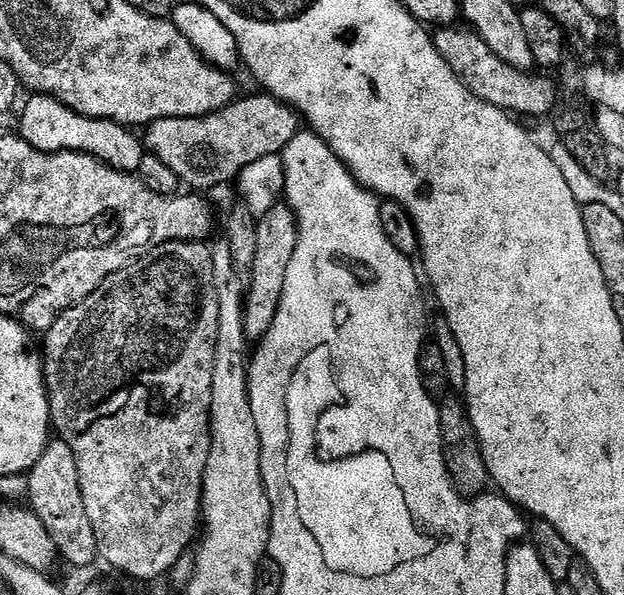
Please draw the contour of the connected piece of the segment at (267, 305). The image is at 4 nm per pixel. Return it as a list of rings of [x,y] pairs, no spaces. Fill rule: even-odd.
[[[280,202],[269,207],[264,217],[256,220],[257,257],[254,259],[250,289],[246,294],[244,305],[244,325],[249,341],[259,341],[266,333],[284,296],[284,286],[288,280],[288,267],[292,265],[295,247],[300,241],[300,228],[296,215],[287,203]]]

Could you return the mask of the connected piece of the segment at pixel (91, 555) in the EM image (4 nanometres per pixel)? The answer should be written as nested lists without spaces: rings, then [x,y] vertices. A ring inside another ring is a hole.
[[[36,470],[27,477],[27,507],[46,526],[57,551],[76,568],[88,568],[97,563],[98,549],[94,526],[90,526],[90,518],[86,516],[86,506],[82,502],[80,479],[74,470],[68,472],[40,472]],[[32,476],[32,477],[31,477]]]

